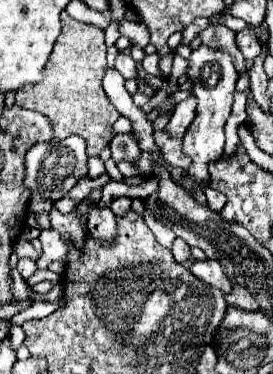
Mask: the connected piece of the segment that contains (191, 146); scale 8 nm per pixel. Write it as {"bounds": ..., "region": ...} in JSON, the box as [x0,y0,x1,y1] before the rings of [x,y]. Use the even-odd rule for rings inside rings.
{"bounds":[183,49,239,193],"region":[[[195,49],[189,57],[189,79],[193,83],[193,93],[199,99],[197,105],[197,117],[189,125],[185,137],[183,137],[183,153],[191,157],[189,169],[183,171],[185,177],[193,179],[193,187],[187,189],[189,193],[201,193],[205,185],[209,185],[209,163],[219,159],[223,155],[225,145],[225,131],[223,125],[227,117],[231,115],[231,103],[233,103],[233,91],[235,81],[239,73],[233,67],[231,55],[219,51],[219,49]]]}

